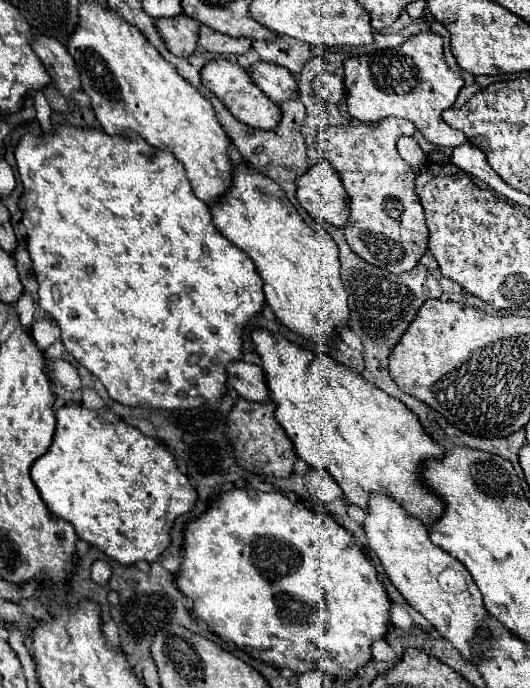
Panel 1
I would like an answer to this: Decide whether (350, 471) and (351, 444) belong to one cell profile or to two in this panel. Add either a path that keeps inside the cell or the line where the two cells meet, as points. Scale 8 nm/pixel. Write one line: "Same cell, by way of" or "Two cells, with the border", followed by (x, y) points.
Same cell, by way of (360, 455)

